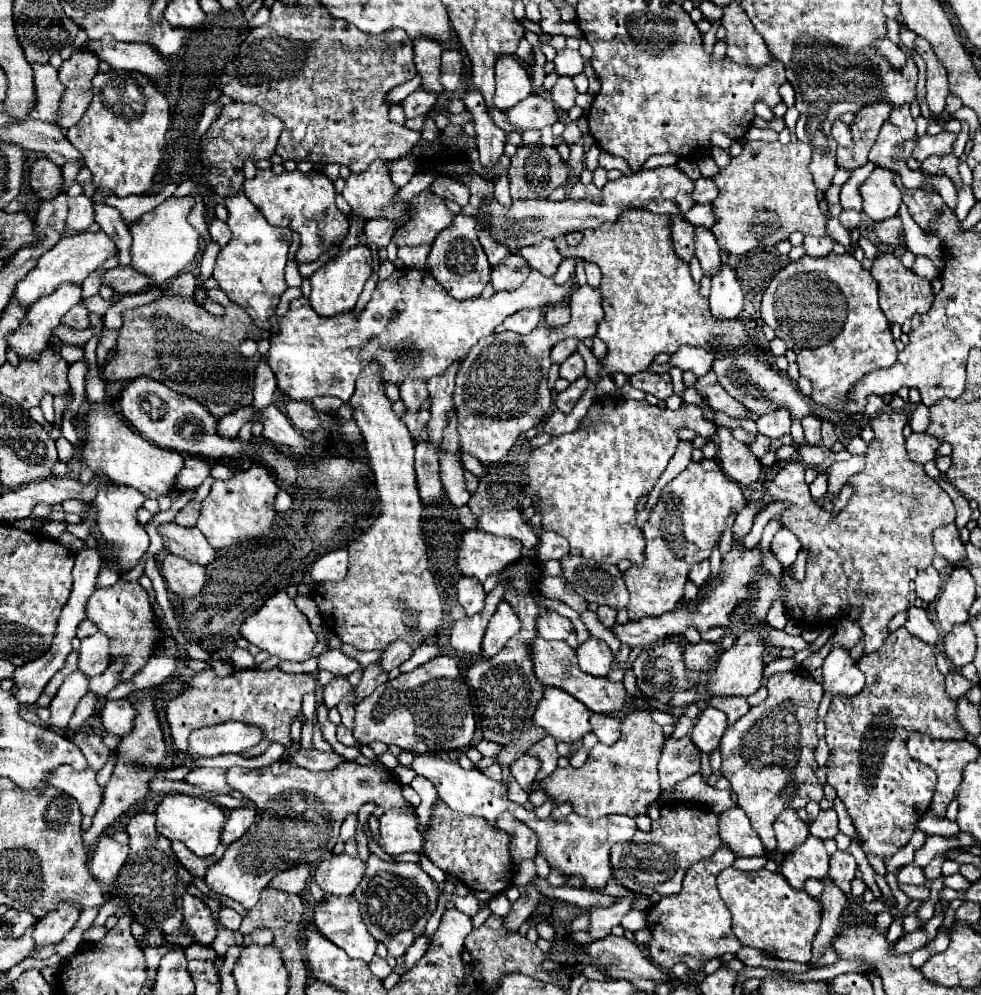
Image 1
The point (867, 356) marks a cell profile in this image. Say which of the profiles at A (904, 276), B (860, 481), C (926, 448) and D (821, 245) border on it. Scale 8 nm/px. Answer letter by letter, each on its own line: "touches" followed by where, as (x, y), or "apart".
A: touches (878, 297)
B: apart
C: apart
D: touches (818, 256)

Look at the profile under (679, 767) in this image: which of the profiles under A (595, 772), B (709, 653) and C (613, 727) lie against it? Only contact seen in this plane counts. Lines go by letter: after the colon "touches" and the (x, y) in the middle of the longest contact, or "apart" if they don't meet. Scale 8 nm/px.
A: touches (657, 763)
B: apart
C: apart

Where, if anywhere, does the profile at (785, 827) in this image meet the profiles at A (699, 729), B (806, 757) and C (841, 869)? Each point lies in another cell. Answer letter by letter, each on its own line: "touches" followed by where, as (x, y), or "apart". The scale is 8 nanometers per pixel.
A: apart
B: touches (774, 822)
C: apart

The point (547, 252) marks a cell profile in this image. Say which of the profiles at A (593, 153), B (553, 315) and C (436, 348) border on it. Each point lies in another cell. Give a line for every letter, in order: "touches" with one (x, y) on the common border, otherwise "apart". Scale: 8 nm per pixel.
A: apart
B: apart
C: touches (541, 273)

